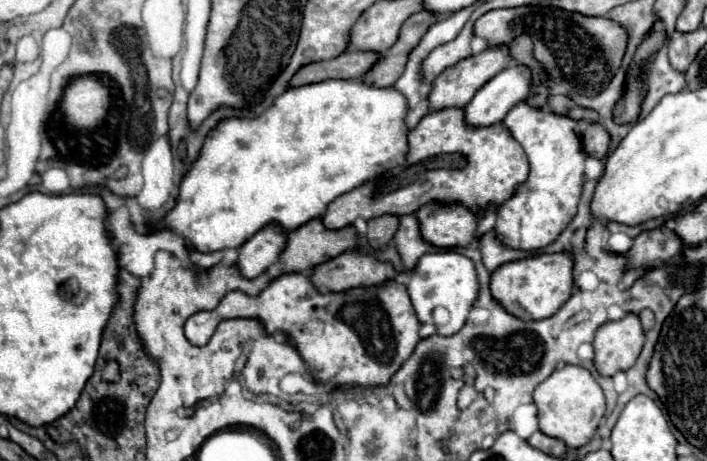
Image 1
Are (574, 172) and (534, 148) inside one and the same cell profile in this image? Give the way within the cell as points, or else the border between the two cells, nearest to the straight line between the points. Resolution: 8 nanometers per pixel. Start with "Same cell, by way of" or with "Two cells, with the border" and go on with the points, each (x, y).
Same cell, by way of (558, 160)

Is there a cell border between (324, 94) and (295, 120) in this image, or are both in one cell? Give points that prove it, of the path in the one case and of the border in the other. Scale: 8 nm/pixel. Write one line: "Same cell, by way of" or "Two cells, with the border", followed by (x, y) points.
Same cell, by way of (294, 115)

